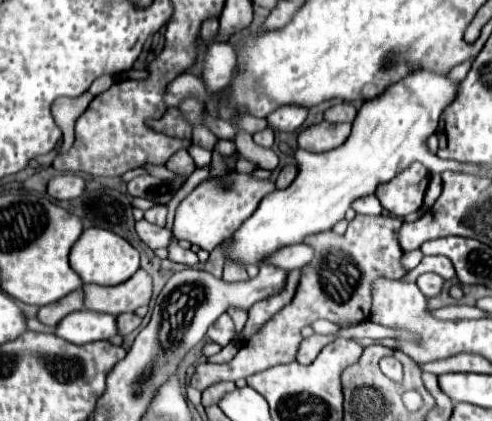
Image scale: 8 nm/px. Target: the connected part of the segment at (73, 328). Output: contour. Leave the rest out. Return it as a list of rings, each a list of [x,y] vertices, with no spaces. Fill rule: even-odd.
[[[79,310],[71,316],[65,316],[59,324],[55,334],[67,342],[73,344],[85,344],[85,342],[97,342],[97,340],[109,340],[117,334],[113,314],[101,314],[93,310]]]

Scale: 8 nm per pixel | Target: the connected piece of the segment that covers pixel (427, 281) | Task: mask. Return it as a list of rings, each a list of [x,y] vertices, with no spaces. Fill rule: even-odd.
[[[421,274],[419,278],[417,278],[417,286],[421,288],[421,292],[427,296],[427,298],[435,298],[435,296],[439,296],[441,294],[441,290],[443,290],[443,284],[445,284],[445,280],[439,276],[439,274]]]

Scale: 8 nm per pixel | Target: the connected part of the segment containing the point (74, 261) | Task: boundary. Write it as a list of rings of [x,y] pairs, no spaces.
[[[87,228],[69,254],[71,268],[81,276],[85,284],[115,286],[129,280],[139,270],[139,252],[121,236],[103,228]]]

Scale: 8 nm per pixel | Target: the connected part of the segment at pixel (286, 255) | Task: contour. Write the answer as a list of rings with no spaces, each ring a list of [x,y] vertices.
[[[295,244],[295,246],[281,248],[265,264],[273,264],[273,266],[279,266],[279,268],[287,268],[287,270],[303,268],[311,262],[313,254],[315,254],[315,250],[309,244]]]

